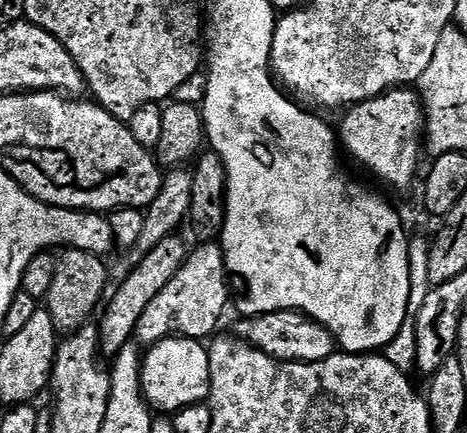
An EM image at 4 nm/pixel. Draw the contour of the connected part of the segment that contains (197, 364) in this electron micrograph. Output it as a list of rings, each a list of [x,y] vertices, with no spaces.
[[[171,336],[168,340],[162,340],[161,342],[157,342],[156,344],[150,345],[146,349],[145,355],[142,357],[143,362],[143,372],[141,373],[141,382],[143,383],[143,399],[147,401],[148,405],[152,409],[158,410],[160,408],[160,413],[163,414],[175,414],[171,412],[179,412],[182,408],[187,408],[190,404],[199,404],[208,399],[211,395],[211,379],[209,378],[209,358],[211,357],[210,351],[200,341],[197,340],[189,340],[186,336]]]

